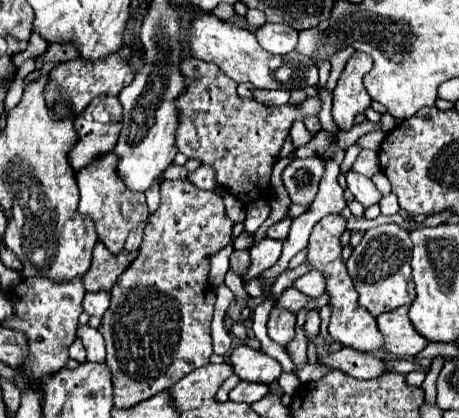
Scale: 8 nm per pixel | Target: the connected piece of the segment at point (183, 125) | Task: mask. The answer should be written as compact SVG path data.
M194 57L180 61L180 73L184 75L186 89L176 99L178 129L176 149L190 159L200 159L202 165L216 171L216 181L244 205L266 197L270 193L270 171L274 157L278 157L292 123L306 117L318 117L322 109L322 97L306 97L300 105L268 107L256 99L242 99L236 93L236 83L230 81L214 63L206 63Z

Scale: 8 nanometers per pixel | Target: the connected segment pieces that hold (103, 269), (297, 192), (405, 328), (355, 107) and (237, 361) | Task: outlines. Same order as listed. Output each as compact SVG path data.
M100 241L94 247L94 257L92 257L92 265L90 271L84 275L84 289L88 293L96 293L96 291L110 291L112 285L116 283L116 279L130 267L130 263L134 261L136 253L118 253L112 255Z
M320 157L292 161L282 173L282 181L290 201L296 205L310 205L316 197L322 173L324 161Z
M402 305L394 311L382 313L376 319L378 327L386 339L384 349L394 355L400 355L400 357L414 357L428 345L428 341L424 337L420 337L420 333L414 329L414 325L410 325L408 309L410 309L408 305Z
M352 55L340 75L340 81L334 89L334 101L332 101L332 117L336 125L342 131L350 131L354 127L354 119L358 115L364 115L370 107L372 99L366 93L362 85L364 73L372 69L372 61L366 55Z
M240 343L236 349L232 349L230 363L234 367L234 373L244 381L256 381L256 383L270 385L282 373L282 367L274 357L258 349L252 349L246 343Z

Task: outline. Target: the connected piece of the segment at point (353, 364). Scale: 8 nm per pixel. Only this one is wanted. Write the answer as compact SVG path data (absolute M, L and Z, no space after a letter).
M340 349L338 353L328 355L322 363L340 369L356 379L373 379L386 373L384 369L384 360L371 353L358 353L354 349Z

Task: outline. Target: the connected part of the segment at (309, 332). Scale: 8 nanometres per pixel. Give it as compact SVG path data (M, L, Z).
M312 309L306 315L306 321L302 325L302 331L306 333L306 337L314 337L318 333L318 327L320 327L320 315L318 315L316 309Z

